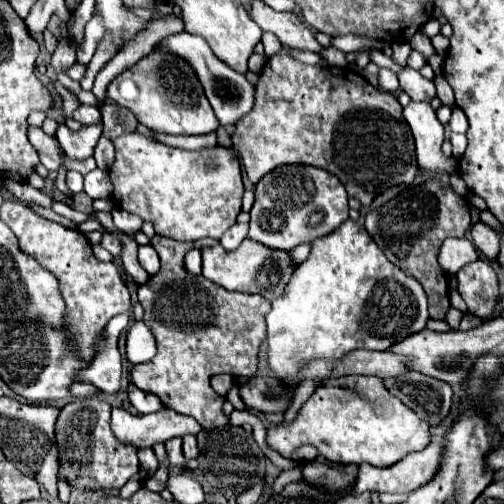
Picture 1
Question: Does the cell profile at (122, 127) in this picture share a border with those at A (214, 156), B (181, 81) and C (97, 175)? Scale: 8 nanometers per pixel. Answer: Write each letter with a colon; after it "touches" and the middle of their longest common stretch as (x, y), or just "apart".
A: touches (123, 134)
B: touches (125, 107)
C: apart

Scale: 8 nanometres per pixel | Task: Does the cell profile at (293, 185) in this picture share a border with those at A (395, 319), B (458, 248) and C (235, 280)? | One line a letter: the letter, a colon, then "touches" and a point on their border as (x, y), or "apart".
A: touches (330, 231)
B: apart
C: touches (266, 245)

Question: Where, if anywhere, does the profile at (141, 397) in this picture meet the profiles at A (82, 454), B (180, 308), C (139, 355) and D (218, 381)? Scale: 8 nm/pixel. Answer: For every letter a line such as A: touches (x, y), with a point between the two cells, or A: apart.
A: apart
B: touches (149, 392)
C: apart
D: apart

